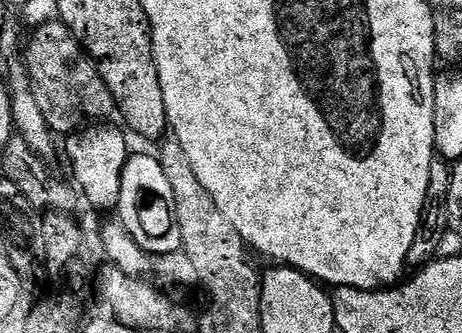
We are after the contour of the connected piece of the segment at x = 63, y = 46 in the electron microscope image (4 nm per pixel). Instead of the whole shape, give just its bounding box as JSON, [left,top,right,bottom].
[24,20,116,135]

